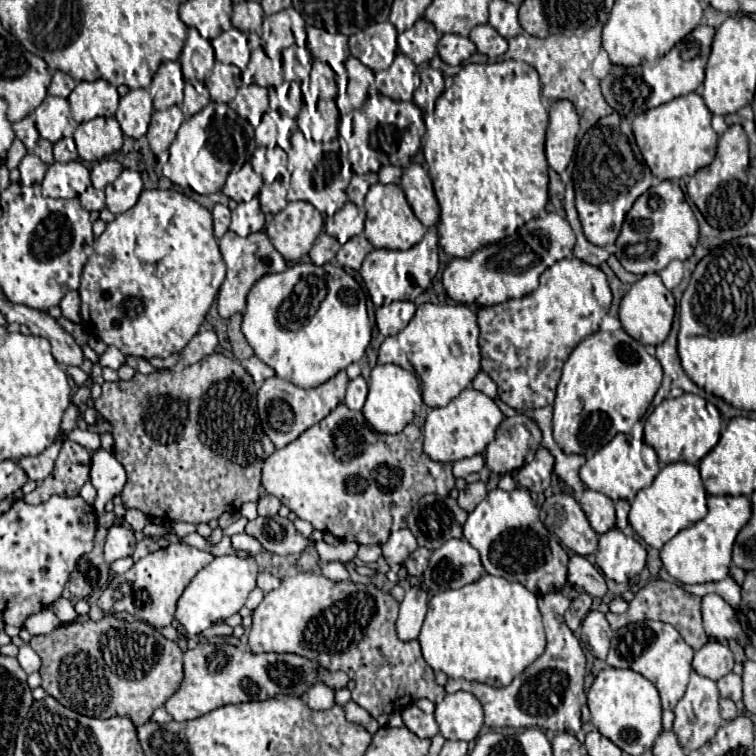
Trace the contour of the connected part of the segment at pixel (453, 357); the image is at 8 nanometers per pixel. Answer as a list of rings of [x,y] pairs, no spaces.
[[[422,303],[410,323],[394,337],[386,337],[378,349],[378,363],[392,363],[398,367],[412,367],[422,383],[422,399],[428,407],[446,407],[460,391],[472,385],[472,379],[480,373],[480,347],[478,347],[478,323],[476,313],[466,305],[434,305]]]

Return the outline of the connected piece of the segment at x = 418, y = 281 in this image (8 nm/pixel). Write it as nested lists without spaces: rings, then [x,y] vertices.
[[[428,231],[424,239],[406,251],[390,251],[390,249],[374,249],[362,263],[360,275],[366,283],[366,289],[376,307],[388,305],[392,301],[414,301],[438,271],[438,235]]]

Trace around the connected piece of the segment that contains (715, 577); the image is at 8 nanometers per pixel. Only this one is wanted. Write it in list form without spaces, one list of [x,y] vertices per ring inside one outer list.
[[[708,497],[708,515],[686,527],[676,537],[672,537],[662,549],[660,559],[664,569],[680,583],[710,583],[722,581],[728,575],[728,567],[732,563],[732,545],[738,531],[748,523],[752,515],[748,497]]]

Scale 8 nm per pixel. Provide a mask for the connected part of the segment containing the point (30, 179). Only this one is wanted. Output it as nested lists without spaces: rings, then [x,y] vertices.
[[[28,153],[22,161],[20,161],[20,165],[18,165],[18,169],[20,169],[20,179],[22,179],[22,183],[24,185],[32,185],[32,183],[40,183],[42,179],[44,179],[44,173],[46,173],[46,163],[38,157],[38,155],[34,155],[34,153]]]

